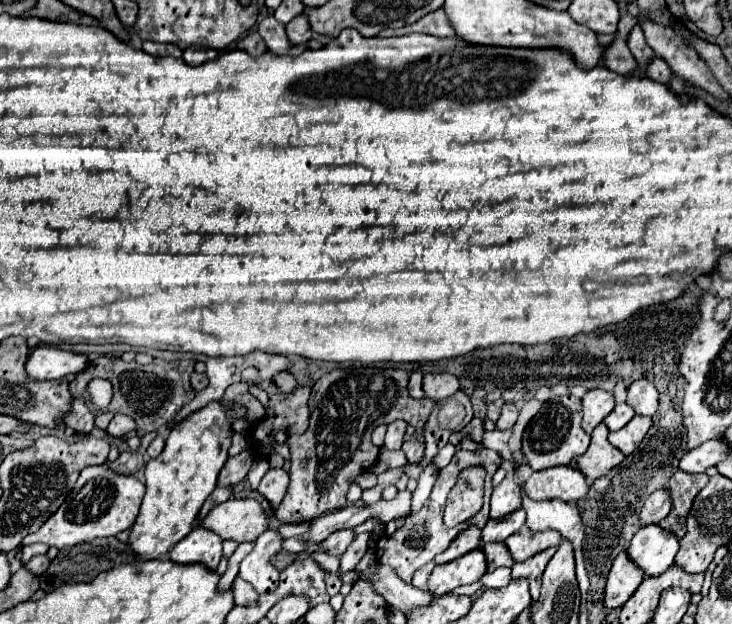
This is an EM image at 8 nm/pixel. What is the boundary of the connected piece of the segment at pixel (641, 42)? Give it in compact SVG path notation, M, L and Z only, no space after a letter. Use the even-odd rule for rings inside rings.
M635 25L635 27L631 29L629 39L627 39L627 45L629 45L633 57L639 61L639 69L637 69L637 73L643 77L643 75L645 75L643 67L645 67L645 63L647 63L655 53L653 53L651 47L647 45L647 41L645 41L645 37L643 37L643 29L641 29L639 25Z

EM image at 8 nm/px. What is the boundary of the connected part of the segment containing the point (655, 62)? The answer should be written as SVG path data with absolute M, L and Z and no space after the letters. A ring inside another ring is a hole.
M653 57L653 59L647 63L647 77L655 79L655 81L669 83L669 79L671 79L671 67L669 67L661 57Z

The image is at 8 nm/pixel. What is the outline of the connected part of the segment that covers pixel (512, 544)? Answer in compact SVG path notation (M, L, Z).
M523 527L519 533L513 533L511 537L505 539L505 545L509 547L515 561L525 561L527 557L547 547L557 547L559 543L561 543L561 537L553 529L543 531L543 533L531 533L531 529L527 527Z

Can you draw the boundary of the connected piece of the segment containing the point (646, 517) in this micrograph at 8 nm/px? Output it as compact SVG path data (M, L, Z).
M657 489L655 493L651 493L641 509L641 523L659 523L661 519L667 517L667 513L671 511L671 495L667 493L667 489Z

